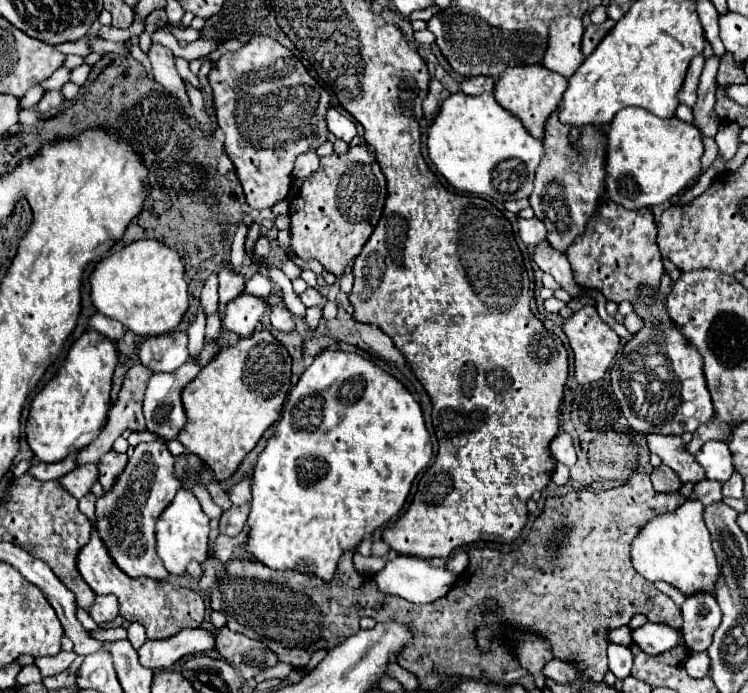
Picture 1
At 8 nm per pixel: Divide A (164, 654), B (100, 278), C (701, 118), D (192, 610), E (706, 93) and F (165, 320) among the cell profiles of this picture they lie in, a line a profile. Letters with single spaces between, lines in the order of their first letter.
A
B F
C E
D

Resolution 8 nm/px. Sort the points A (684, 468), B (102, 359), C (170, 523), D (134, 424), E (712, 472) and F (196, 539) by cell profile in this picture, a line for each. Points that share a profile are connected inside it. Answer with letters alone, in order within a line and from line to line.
A
B
C F
D
E

